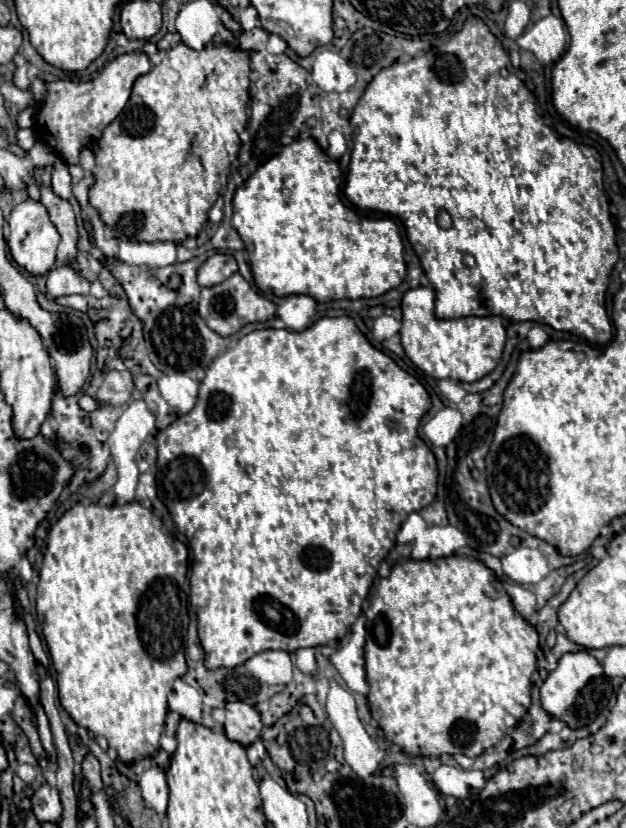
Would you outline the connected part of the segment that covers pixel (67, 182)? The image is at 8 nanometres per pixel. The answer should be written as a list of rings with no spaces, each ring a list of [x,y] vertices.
[[[60,158],[52,166],[52,190],[66,200],[72,194],[72,178],[70,178],[70,172],[68,172],[68,164],[62,162]]]

